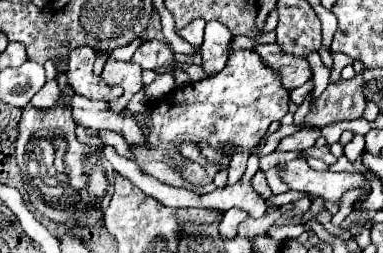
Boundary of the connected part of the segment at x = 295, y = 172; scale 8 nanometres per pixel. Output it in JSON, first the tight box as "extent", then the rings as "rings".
{"extent":[279,159,365,201],"rings":[[[293,159],[279,167],[279,177],[293,191],[305,191],[319,195],[329,201],[339,201],[347,189],[361,187],[365,183],[363,175],[355,173],[331,173],[331,171],[313,171],[305,159]]]}

